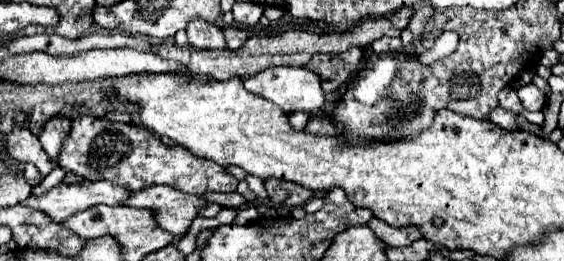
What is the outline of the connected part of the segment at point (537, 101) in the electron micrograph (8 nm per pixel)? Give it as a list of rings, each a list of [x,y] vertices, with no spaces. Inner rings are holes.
[[[533,84],[521,86],[521,88],[517,90],[517,94],[519,94],[521,104],[523,104],[525,110],[543,110],[543,106],[545,106],[545,102],[547,102],[545,96],[543,96],[543,92],[541,92],[537,86],[533,86]]]

